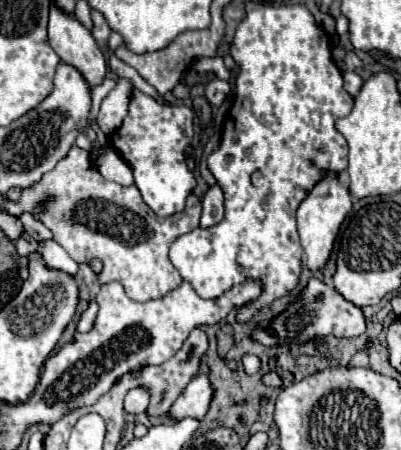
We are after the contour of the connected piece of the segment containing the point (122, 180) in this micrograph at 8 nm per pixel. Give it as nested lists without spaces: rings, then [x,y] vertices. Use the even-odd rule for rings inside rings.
[[[106,151],[104,155],[100,155],[96,159],[96,167],[98,167],[100,175],[108,181],[114,181],[120,185],[132,185],[134,183],[128,163],[116,151]]]

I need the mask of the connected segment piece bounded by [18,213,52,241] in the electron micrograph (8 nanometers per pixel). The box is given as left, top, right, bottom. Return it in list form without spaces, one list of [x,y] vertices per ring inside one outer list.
[[[22,213],[20,217],[18,217],[18,221],[22,223],[22,227],[24,227],[24,231],[34,239],[34,241],[42,241],[42,239],[52,239],[52,231],[50,229],[46,229],[44,227],[44,223],[40,223],[40,221],[36,221],[30,213]]]

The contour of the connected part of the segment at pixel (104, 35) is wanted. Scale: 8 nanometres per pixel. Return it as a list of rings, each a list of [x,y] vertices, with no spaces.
[[[92,9],[92,21],[94,21],[92,35],[94,35],[96,43],[100,47],[104,47],[106,41],[108,41],[108,37],[110,37],[110,27],[106,27],[106,19],[102,19],[102,15],[98,15],[98,11],[94,11],[94,9]]]

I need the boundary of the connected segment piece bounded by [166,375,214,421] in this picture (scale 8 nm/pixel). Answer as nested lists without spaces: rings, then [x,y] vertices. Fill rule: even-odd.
[[[198,375],[184,387],[182,395],[172,403],[172,407],[166,415],[174,421],[186,419],[186,417],[202,419],[208,411],[212,393],[214,393],[214,389],[208,381],[208,375]]]

